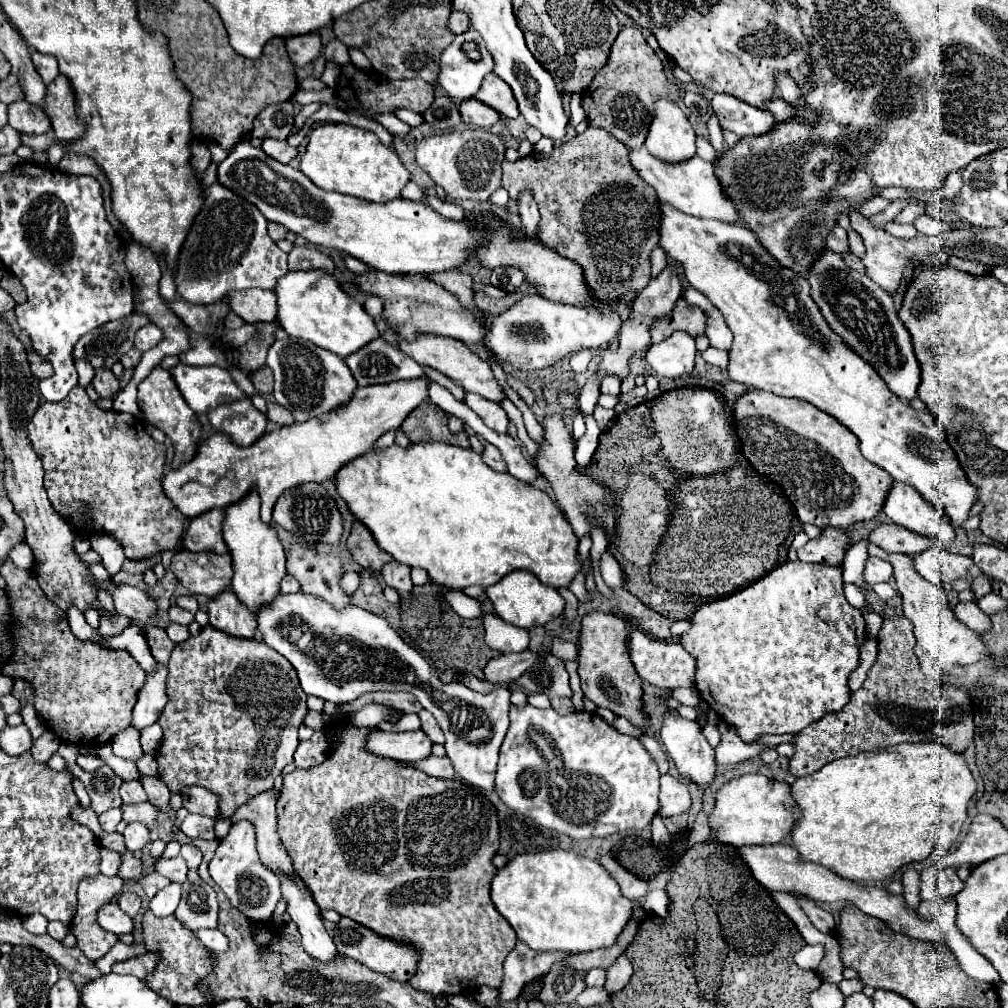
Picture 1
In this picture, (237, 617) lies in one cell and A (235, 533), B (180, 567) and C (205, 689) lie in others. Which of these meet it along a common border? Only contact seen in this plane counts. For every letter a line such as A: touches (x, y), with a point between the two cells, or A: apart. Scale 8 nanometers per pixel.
A: touches (243, 603)
B: touches (219, 594)
C: touches (229, 634)

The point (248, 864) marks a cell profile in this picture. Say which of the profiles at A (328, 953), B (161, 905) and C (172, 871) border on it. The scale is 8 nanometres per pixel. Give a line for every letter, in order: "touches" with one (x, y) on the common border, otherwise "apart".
A: touches (279, 882)
B: apart
C: apart

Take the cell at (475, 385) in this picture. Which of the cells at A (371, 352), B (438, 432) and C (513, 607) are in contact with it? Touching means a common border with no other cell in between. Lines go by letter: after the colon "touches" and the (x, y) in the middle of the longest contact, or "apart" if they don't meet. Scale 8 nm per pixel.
A: touches (409, 356)
B: apart
C: apart

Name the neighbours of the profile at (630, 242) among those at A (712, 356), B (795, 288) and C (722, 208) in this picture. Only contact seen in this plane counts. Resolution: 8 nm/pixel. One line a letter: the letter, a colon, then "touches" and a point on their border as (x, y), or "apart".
A: apart
B: touches (660, 223)
C: touches (642, 178)

